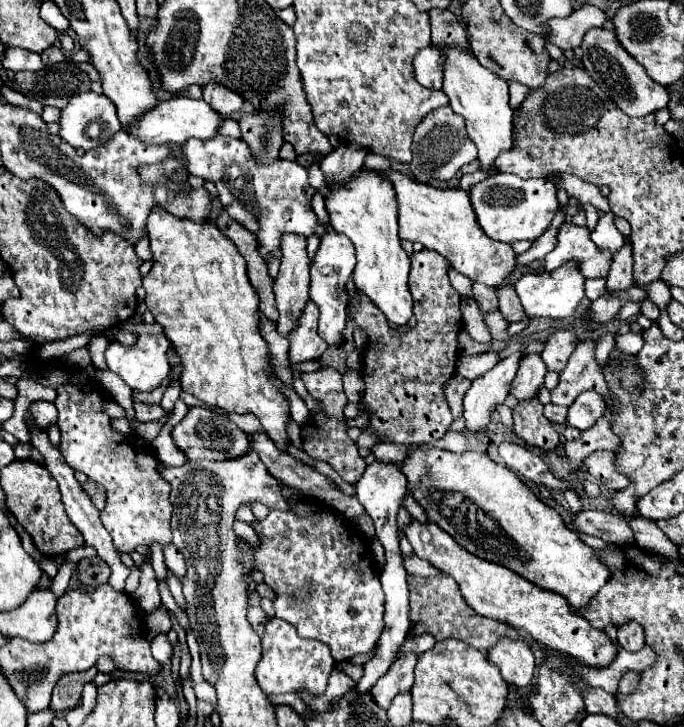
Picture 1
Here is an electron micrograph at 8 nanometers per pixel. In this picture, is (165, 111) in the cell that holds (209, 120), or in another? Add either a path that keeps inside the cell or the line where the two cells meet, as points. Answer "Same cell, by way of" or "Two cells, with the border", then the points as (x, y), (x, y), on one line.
Same cell, by way of (187, 113)

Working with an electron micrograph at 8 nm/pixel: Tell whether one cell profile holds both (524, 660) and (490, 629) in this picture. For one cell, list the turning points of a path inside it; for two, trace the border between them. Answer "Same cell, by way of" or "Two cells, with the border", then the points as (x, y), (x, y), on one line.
Two cells, with the border (487, 653), (488, 650), (490, 650), (490, 648), (496, 646), (496, 644), (501, 639), (504, 638), (513, 641), (525, 642), (529, 647), (531, 647)

